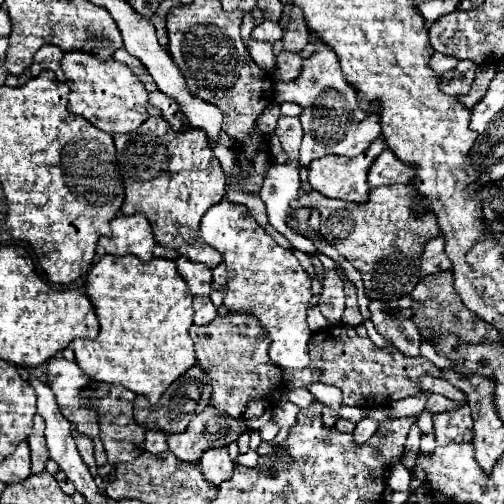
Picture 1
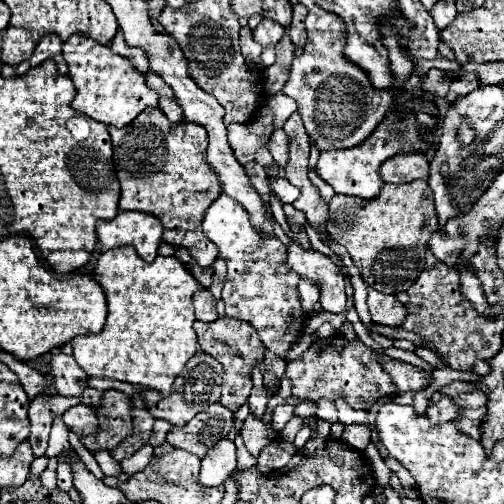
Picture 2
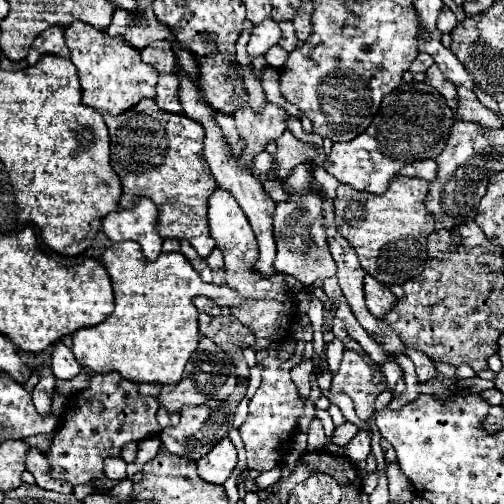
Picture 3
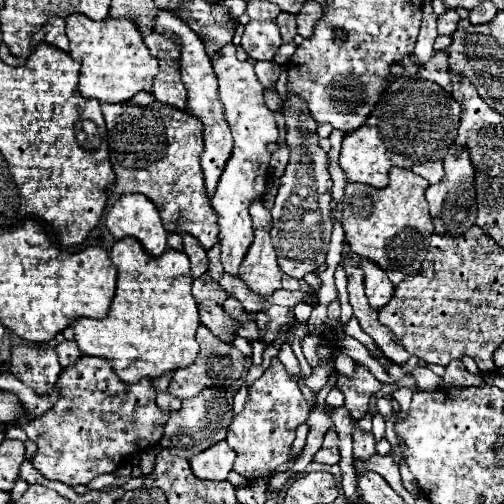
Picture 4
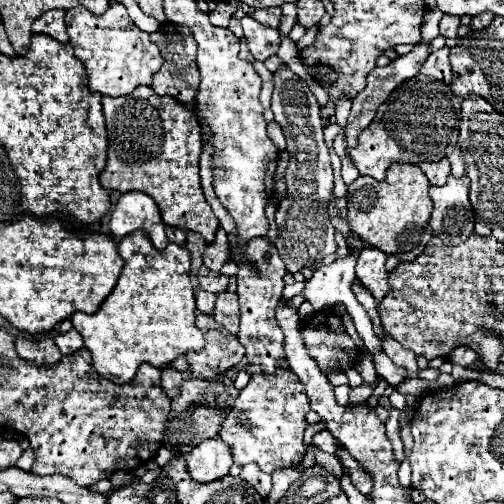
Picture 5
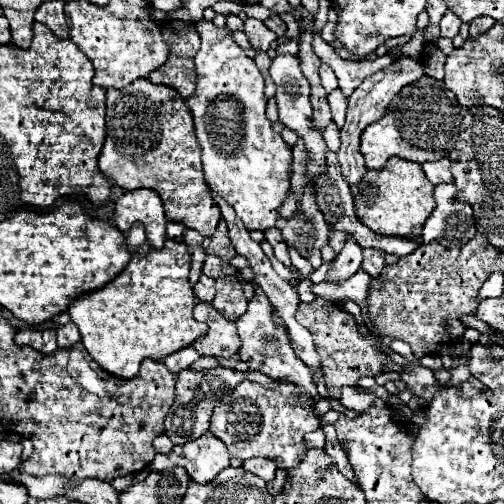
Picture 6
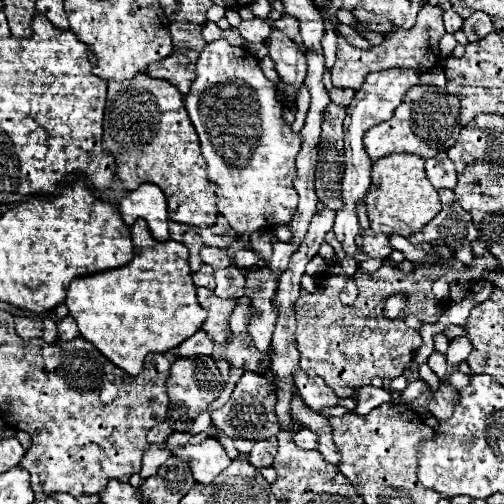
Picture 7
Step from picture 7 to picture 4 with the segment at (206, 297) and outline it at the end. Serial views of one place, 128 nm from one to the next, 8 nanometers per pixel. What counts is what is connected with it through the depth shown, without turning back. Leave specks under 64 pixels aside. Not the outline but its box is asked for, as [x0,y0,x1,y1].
[168,326,246,400]

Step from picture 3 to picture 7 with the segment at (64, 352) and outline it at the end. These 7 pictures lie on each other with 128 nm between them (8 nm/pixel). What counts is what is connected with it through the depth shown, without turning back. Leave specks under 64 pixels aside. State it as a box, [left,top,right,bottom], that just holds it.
[58,316,78,340]

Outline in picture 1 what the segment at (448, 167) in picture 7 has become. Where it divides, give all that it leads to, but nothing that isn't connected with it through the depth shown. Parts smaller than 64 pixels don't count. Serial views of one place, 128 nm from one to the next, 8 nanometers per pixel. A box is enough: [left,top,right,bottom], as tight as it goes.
[368,148,414,186]

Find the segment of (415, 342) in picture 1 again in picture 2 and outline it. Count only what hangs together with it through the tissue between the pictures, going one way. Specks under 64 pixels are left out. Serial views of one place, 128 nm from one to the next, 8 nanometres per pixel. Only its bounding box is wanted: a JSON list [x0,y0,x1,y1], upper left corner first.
[368,288,444,369]

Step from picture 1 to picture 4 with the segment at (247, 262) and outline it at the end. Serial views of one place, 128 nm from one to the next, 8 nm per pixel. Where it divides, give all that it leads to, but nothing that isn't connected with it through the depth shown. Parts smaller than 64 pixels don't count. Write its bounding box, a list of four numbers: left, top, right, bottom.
[210,44,278,276]

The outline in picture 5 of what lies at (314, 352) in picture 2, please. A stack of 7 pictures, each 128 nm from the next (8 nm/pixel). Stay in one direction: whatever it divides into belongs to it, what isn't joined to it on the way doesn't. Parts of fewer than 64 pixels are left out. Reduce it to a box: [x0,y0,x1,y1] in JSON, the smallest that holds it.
[350,382,376,406]

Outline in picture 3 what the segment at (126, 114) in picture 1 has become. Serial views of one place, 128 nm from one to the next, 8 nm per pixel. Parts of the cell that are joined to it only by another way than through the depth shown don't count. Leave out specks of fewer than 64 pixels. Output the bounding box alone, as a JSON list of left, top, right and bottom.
[64,22,158,116]

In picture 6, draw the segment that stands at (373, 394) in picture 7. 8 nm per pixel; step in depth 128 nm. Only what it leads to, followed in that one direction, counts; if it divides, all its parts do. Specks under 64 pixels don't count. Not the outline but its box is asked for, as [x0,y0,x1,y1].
[340,386,374,412]

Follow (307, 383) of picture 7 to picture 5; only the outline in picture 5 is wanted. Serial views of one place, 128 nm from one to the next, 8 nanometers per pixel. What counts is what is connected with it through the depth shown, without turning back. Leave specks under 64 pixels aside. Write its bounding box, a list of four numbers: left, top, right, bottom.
[238,236,286,374]

